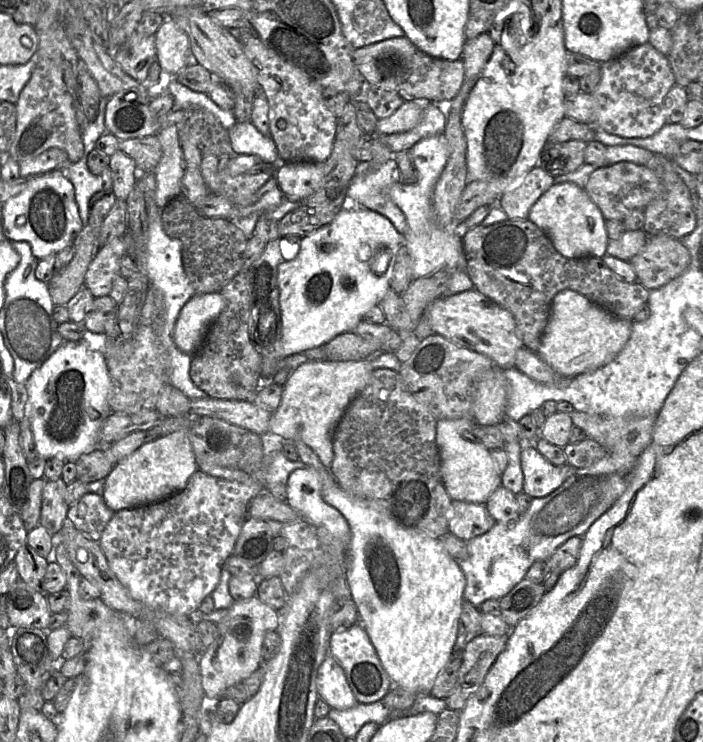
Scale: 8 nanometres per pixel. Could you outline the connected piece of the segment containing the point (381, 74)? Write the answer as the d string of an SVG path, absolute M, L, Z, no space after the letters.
M393 37L355 49L354 63L369 86L398 93L404 101L427 99L431 103L450 102L465 80L462 58L448 61L418 49L407 37Z

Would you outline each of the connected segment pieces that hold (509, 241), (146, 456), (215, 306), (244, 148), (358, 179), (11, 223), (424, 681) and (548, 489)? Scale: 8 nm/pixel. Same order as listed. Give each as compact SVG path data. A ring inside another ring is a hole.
M528 219L507 220L491 226L479 225L467 230L462 240L467 259L466 273L472 280L474 288L512 314L518 336L523 345L533 352L537 352L540 346L549 321L551 302L560 291L575 291L613 315L630 321L647 304L649 298L649 290L641 283L638 281L627 283L620 280L601 258L586 256L571 259L562 256L546 232Z
M188 430L174 431L143 444L117 463L105 479L102 497L114 512L155 503L182 491L197 469Z
M220 292L194 295L182 308L173 330L173 341L182 352L197 353L211 323L225 307Z
M235 122L228 128L232 149L236 154L256 155L266 163L280 159L274 141L264 136L250 122Z
M395 158L388 159L377 169L369 171L363 175L356 175L348 188L348 193L342 208L353 209L357 207L366 208L375 211L388 218L394 225L395 229L402 235L407 230L407 220L402 210L391 200L389 188L400 182L400 170Z
M60 169L34 176L23 191L4 202L2 224L4 236L9 241L27 242L38 260L66 248L84 227L73 184Z
M302 440L287 441L297 449L299 460L320 473L323 500L336 508L349 524L351 538L347 552L346 579L358 609L359 623L367 632L392 686L416 694L429 694L438 673L455 651L466 587L466 578L458 561L449 555L440 538L405 528L387 513L380 502L356 498L342 489L330 470L322 465L317 454Z
M525 445L523 447L521 451L521 468L523 472L523 491L532 498L541 498L549 495L559 488L564 481L574 473L575 469L582 469L574 468L567 463L564 465L553 465L547 461L533 445Z

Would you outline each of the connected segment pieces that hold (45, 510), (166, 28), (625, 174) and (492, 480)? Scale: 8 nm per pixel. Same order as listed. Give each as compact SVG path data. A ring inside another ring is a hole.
M61 477L57 481L46 481L42 490L39 525L51 535L57 533L67 521L70 506L65 502L66 484Z
M164 16L155 34L157 61L163 72L174 77L187 64L189 38L174 17Z
M620 162L599 167L593 171L584 189L606 220L623 221L631 211L644 210L651 201L658 198L663 191L663 185L646 166L632 162Z
M466 418L439 419L436 423L436 444L441 458L441 477L453 501L485 504L501 484L501 476L487 449L475 436L476 424Z

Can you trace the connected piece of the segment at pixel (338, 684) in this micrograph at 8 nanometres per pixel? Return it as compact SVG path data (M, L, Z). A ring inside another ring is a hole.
M330 653L318 669L316 686L319 698L331 708L345 710L358 704L343 668Z

